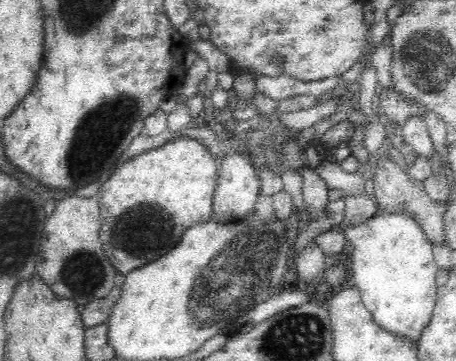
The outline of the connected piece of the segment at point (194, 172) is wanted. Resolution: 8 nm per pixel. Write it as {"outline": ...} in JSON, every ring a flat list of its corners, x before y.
{"outline":[[179,133,162,145,131,157,114,173,108,174,100,185,100,239,102,247,114,269,126,275,130,270,142,267,168,253,184,233,186,227,196,221,210,221,213,214,213,193,217,184,217,160,208,146,198,139]]}

